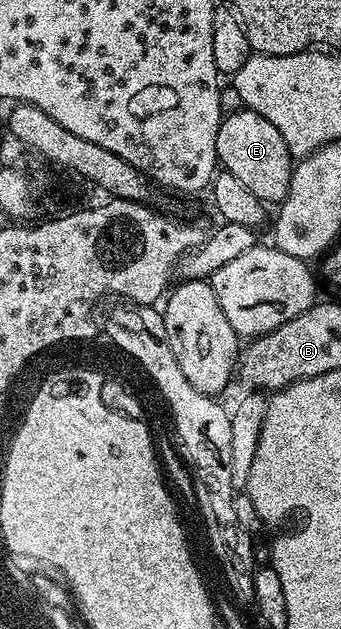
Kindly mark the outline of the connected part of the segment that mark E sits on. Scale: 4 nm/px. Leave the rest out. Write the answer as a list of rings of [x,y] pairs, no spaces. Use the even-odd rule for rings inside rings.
[[[238,107],[235,113],[227,112],[220,123],[220,131],[216,135],[216,155],[219,166],[225,172],[236,175],[252,195],[262,202],[281,203],[288,195],[292,158],[290,148],[284,143],[284,137],[264,115],[256,115],[256,111]]]

